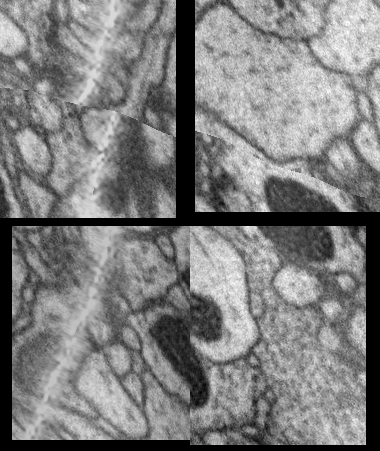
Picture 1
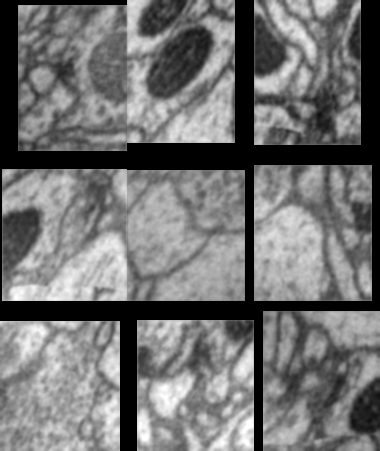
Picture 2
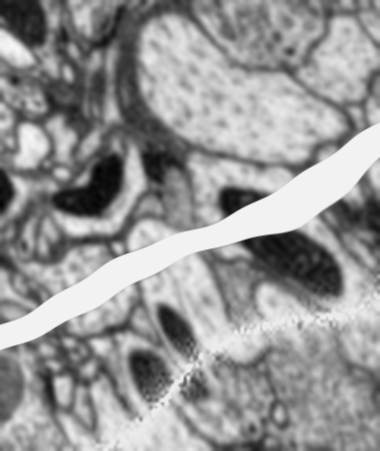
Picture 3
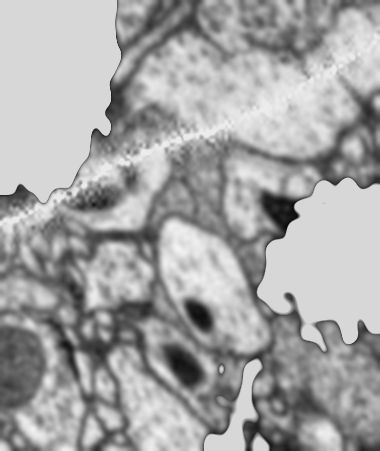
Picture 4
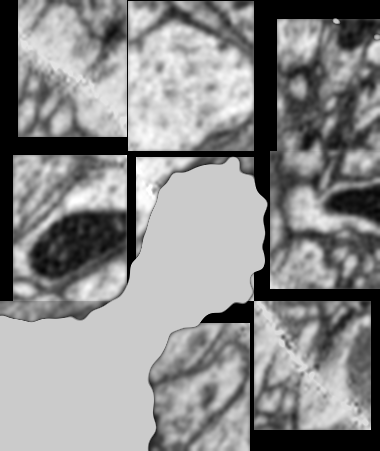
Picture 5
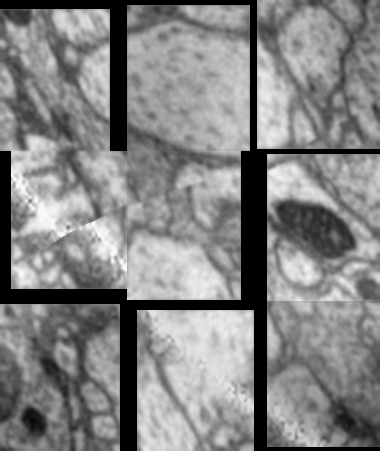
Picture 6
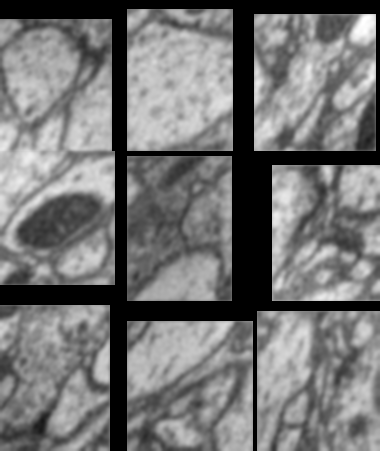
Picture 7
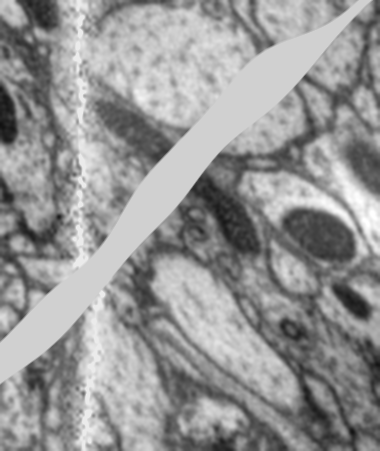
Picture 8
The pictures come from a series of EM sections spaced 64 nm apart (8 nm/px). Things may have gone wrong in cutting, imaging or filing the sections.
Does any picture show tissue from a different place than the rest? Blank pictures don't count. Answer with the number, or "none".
none

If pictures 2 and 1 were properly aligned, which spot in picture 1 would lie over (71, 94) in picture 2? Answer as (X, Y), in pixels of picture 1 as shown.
(82, 376)

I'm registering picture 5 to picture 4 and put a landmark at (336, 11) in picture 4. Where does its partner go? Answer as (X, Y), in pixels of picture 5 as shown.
(68, 7)

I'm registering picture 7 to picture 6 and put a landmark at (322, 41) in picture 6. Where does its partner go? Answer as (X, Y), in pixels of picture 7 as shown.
(23, 65)

